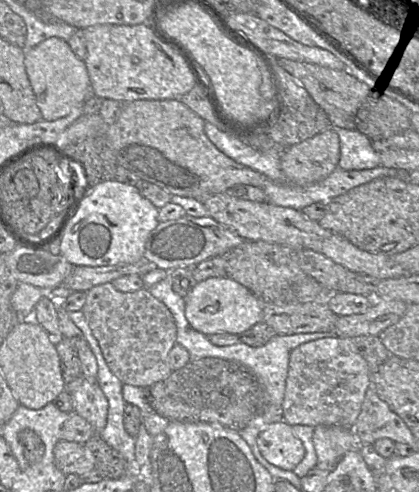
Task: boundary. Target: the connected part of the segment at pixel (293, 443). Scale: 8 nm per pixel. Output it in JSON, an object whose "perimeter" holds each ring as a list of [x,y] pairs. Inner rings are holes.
{"perimeter":[[[278,418],[257,438],[258,448],[266,461],[286,471],[293,471],[305,455],[304,446],[291,427]]]}

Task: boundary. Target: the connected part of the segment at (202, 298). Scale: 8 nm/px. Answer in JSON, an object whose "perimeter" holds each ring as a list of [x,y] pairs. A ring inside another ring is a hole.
{"perimeter":[[[213,277],[197,282],[185,297],[185,304],[187,321],[206,336],[220,333],[240,335],[263,320],[263,302],[245,286],[228,277]]]}

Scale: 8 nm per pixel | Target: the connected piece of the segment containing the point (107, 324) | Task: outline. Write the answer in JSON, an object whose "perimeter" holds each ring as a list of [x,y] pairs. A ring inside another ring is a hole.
{"perimeter":[[[112,283],[97,285],[87,291],[86,302],[81,310],[97,339],[109,369],[123,385],[148,389],[165,380],[173,372],[169,352],[177,343],[177,327],[174,317],[164,303],[152,296],[148,288],[134,292],[120,292]]]}

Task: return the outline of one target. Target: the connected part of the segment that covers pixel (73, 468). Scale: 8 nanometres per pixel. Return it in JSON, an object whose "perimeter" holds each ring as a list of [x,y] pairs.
{"perimeter":[[[60,440],[54,447],[54,457],[65,475],[83,476],[95,469],[95,459],[84,444]]]}

